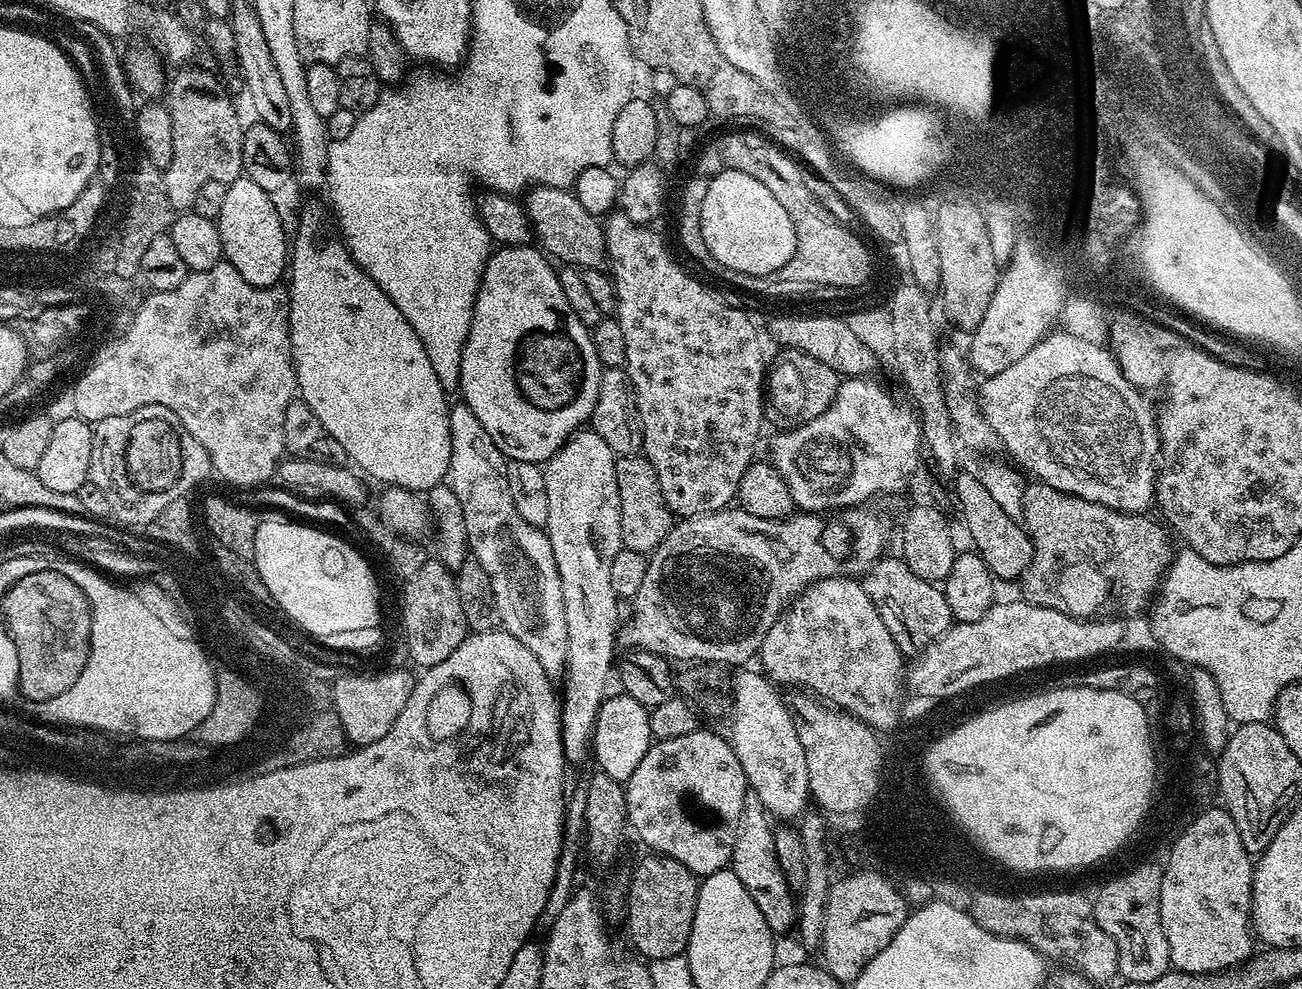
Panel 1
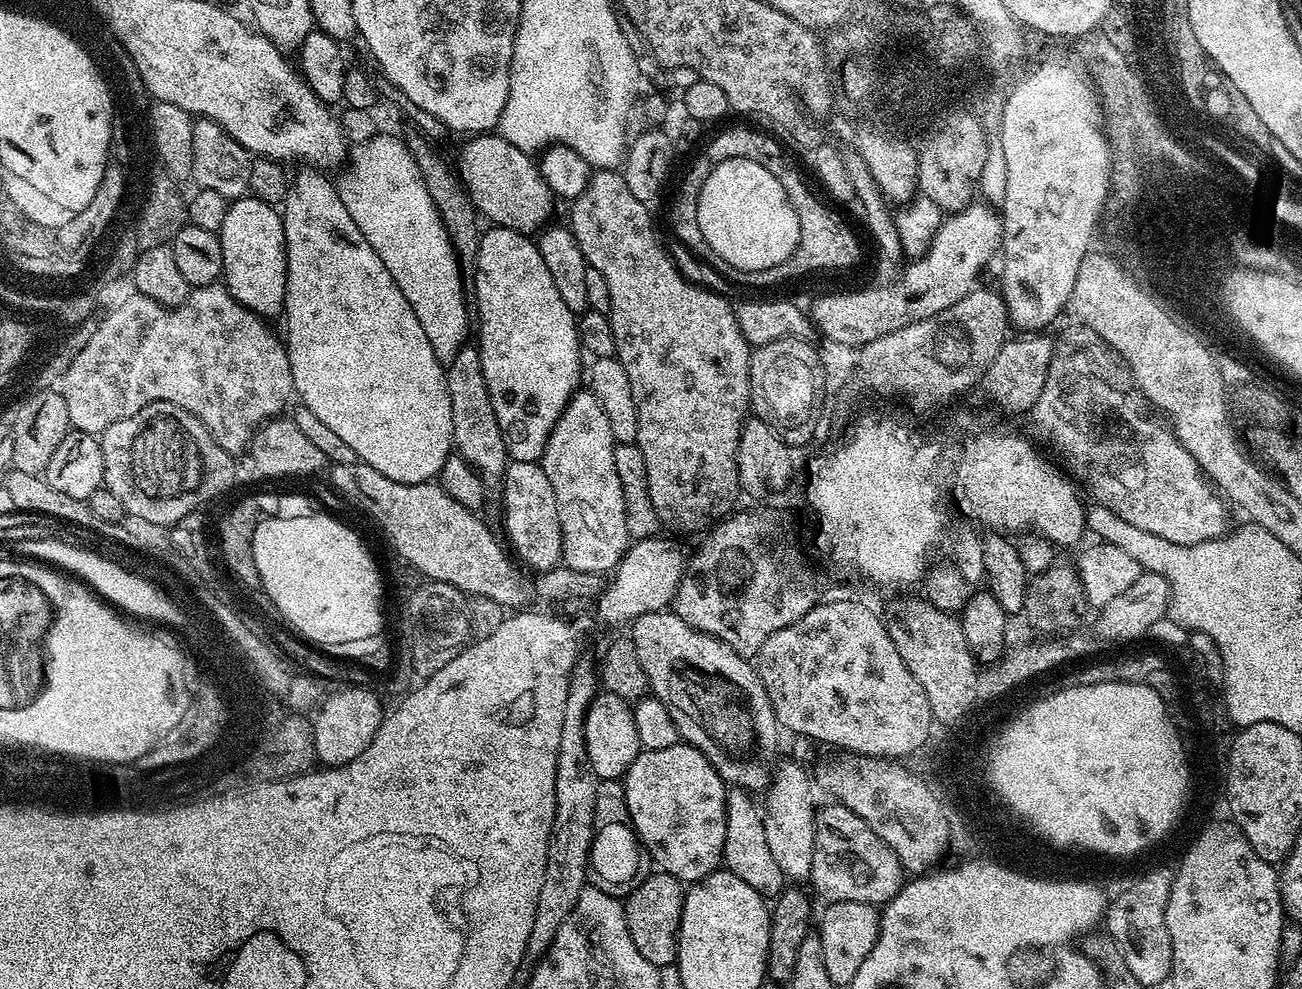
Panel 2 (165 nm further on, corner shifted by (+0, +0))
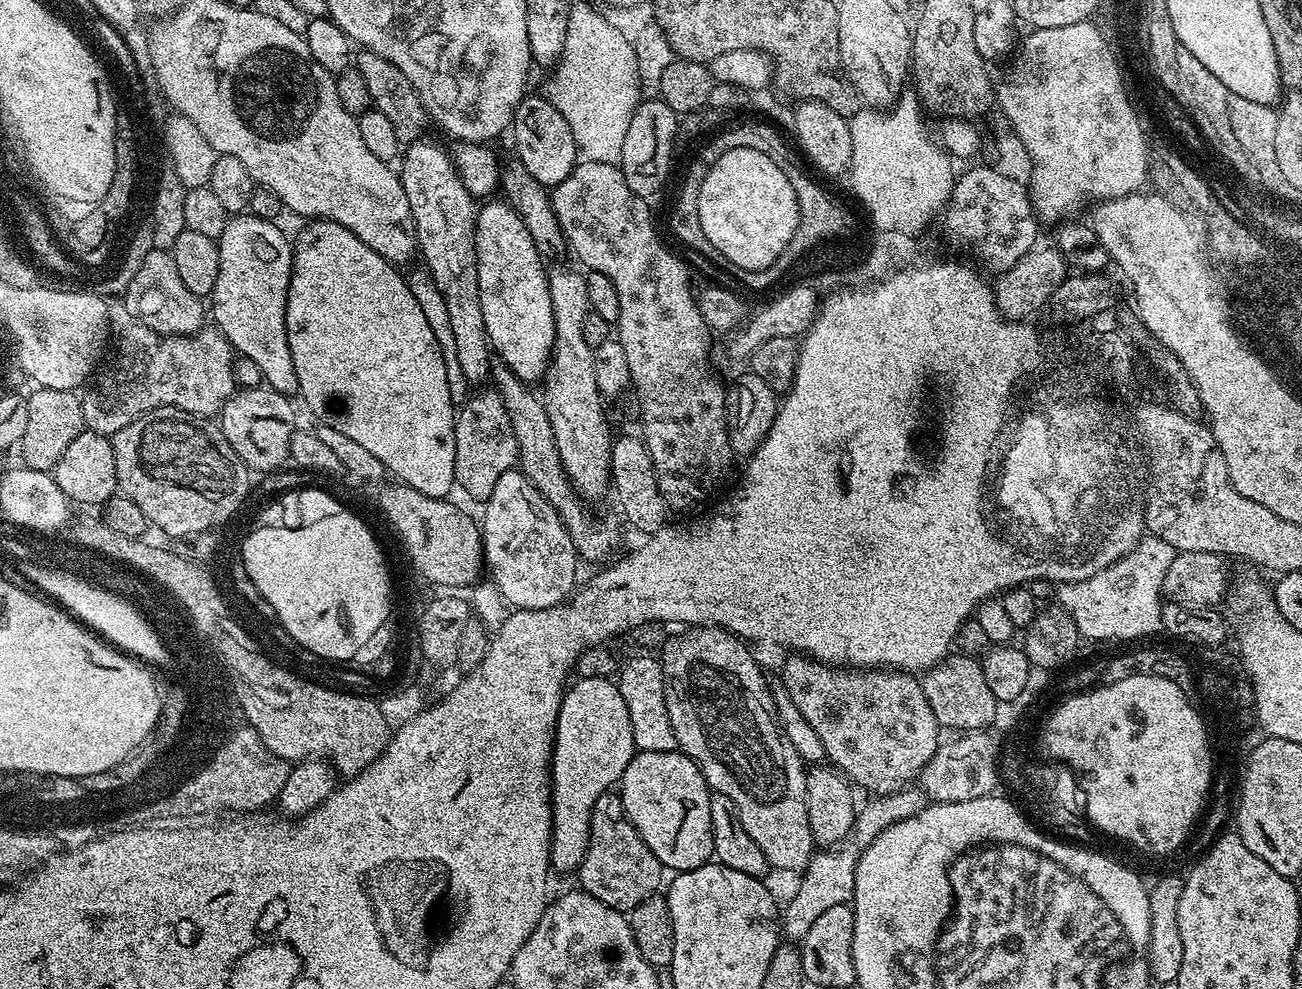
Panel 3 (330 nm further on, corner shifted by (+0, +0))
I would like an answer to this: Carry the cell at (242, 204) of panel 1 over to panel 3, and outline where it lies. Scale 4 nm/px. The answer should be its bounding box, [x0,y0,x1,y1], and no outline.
[210,214,300,398]

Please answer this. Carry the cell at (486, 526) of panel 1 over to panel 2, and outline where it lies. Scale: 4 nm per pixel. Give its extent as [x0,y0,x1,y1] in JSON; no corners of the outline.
[446,347,510,485]

